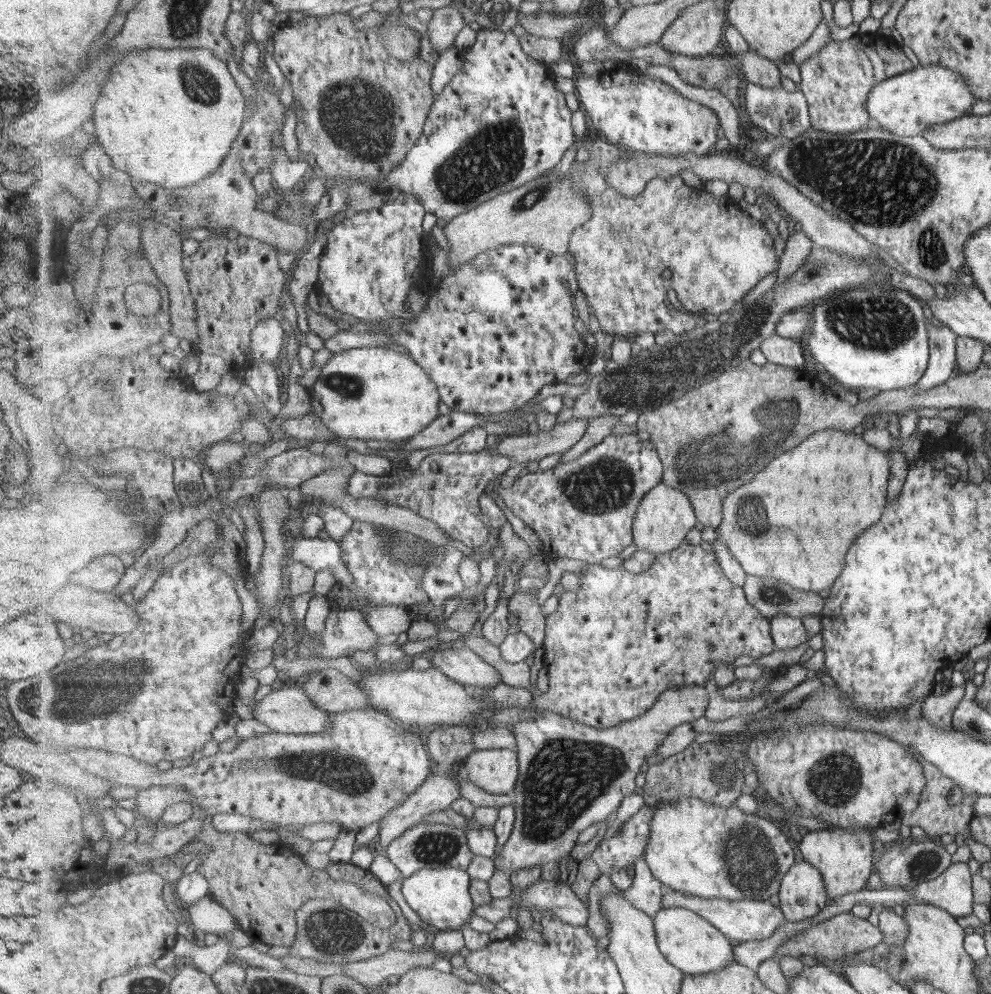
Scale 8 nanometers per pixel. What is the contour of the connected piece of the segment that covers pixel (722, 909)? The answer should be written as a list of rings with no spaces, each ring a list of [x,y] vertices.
[[[665,887],[662,906],[663,908],[688,908],[694,910],[694,912],[698,912],[700,916],[704,916],[704,918],[710,920],[710,922],[719,927],[720,930],[723,930],[724,934],[730,939],[741,942],[770,938],[787,922],[786,914],[784,910],[782,910],[782,906],[776,907],[770,900],[737,901],[718,897],[711,899],[683,893],[671,887]]]

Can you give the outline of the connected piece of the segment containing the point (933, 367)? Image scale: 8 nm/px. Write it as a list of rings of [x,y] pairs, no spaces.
[[[939,324],[930,333],[931,357],[922,378],[918,380],[918,388],[929,390],[944,384],[953,374],[956,356],[956,332],[952,332],[946,324]]]

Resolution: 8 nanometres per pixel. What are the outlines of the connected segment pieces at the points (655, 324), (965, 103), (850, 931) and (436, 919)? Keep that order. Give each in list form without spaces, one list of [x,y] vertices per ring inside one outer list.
[[[596,142],[594,146],[594,156],[590,156],[584,163],[580,163],[580,174],[571,173],[573,179],[573,186],[584,194],[589,194],[590,200],[592,200],[592,210],[594,210],[594,217],[588,222],[584,223],[584,226],[580,226],[575,230],[574,236],[571,240],[571,250],[569,251],[567,258],[571,260],[575,265],[577,273],[579,274],[579,284],[581,290],[586,294],[588,304],[590,304],[594,310],[594,314],[601,324],[601,328],[610,334],[610,336],[624,336],[630,337],[637,336],[640,332],[662,332],[662,330],[671,330],[678,337],[693,332],[703,322],[696,319],[696,314],[715,314],[726,318],[730,315],[734,309],[741,305],[741,302],[770,274],[770,272],[778,272],[780,266],[782,266],[783,256],[780,255],[780,259],[776,256],[776,242],[772,238],[768,228],[765,224],[756,218],[751,218],[748,212],[744,211],[740,207],[739,202],[735,201],[726,195],[716,199],[714,195],[708,192],[704,188],[692,188],[684,182],[684,178],[676,176],[671,180],[658,178],[655,179],[647,188],[647,190],[639,194],[638,196],[629,197],[627,194],[620,192],[619,189],[610,187],[607,184],[607,172],[609,172],[610,165],[614,165],[616,161],[620,161],[623,158],[623,154],[629,154],[628,148],[623,146],[614,145],[613,143],[604,144]]]
[[[918,65],[914,70],[880,82],[868,98],[868,111],[880,125],[900,137],[924,135],[933,125],[956,121],[970,114],[975,103],[968,82],[960,73],[942,65]]]
[[[854,912],[842,913],[802,931],[798,937],[790,939],[790,943],[780,947],[774,958],[780,962],[784,956],[796,956],[798,958],[803,956],[809,962],[815,961],[817,958],[828,958],[828,960],[839,962],[848,954],[855,955],[858,952],[864,952],[864,950],[875,949],[883,942],[883,938],[882,928],[874,926],[868,919],[860,918]]]
[[[456,867],[422,869],[411,878],[403,880],[403,894],[413,910],[423,921],[442,931],[461,929],[476,914],[476,901],[471,891],[473,880],[467,869]]]

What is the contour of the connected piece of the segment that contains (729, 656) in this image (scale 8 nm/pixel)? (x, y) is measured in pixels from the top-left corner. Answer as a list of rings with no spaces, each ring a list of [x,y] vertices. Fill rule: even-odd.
[[[684,542],[680,548],[668,553],[659,553],[654,564],[647,571],[636,573],[626,571],[623,568],[610,569],[602,566],[602,564],[590,564],[587,571],[582,575],[582,587],[576,591],[559,590],[559,608],[546,620],[546,638],[545,638],[545,655],[544,666],[548,668],[550,676],[550,690],[543,693],[538,699],[534,699],[530,709],[524,707],[508,707],[498,711],[492,718],[487,720],[483,728],[510,728],[528,720],[536,720],[538,714],[542,712],[558,712],[562,716],[568,717],[573,722],[580,722],[587,726],[598,729],[610,729],[619,726],[625,721],[632,721],[635,718],[648,713],[659,702],[660,696],[668,689],[682,688],[682,686],[697,688],[706,686],[710,682],[710,676],[714,674],[714,670],[723,669],[727,665],[731,665],[740,656],[749,656],[754,660],[770,656],[776,652],[777,644],[773,638],[772,620],[766,619],[761,610],[756,609],[747,598],[747,592],[744,587],[735,586],[732,579],[726,574],[722,563],[716,552],[710,552],[701,545],[692,545]]]

